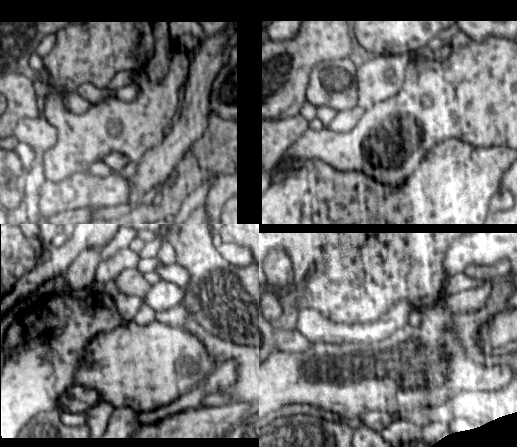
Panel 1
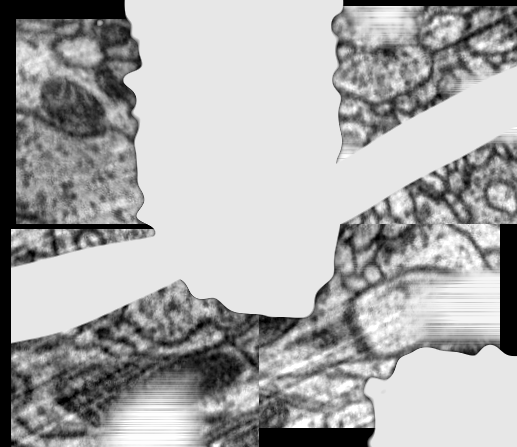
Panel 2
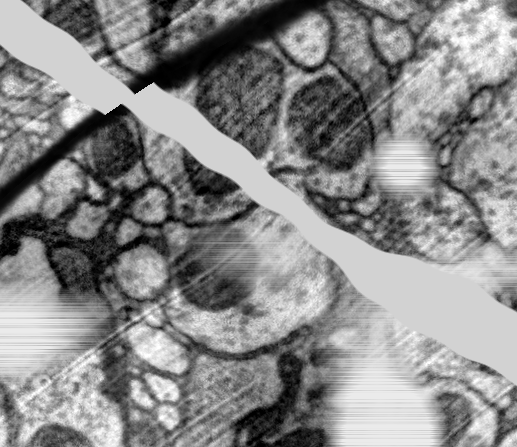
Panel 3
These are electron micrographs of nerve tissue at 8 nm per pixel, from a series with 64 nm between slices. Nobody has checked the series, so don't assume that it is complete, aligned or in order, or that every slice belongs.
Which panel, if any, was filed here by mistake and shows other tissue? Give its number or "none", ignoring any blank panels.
3

